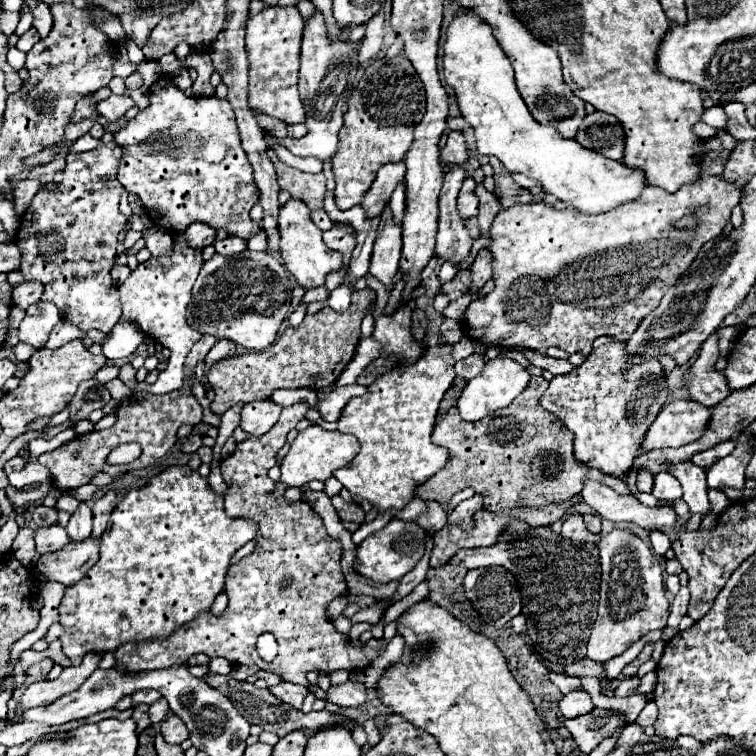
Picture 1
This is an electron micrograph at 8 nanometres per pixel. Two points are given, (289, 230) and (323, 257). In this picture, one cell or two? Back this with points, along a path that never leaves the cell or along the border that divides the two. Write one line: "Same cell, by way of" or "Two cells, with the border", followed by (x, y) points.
Same cell, by way of (309, 240)

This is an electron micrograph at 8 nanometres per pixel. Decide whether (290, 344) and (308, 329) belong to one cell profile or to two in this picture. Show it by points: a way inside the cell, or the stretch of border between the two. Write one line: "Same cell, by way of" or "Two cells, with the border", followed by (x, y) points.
Same cell, by way of (297, 334)

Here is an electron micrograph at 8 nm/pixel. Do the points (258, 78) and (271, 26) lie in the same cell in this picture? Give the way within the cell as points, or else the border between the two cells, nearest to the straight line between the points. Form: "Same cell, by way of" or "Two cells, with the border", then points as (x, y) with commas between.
Same cell, by way of (271, 67)

